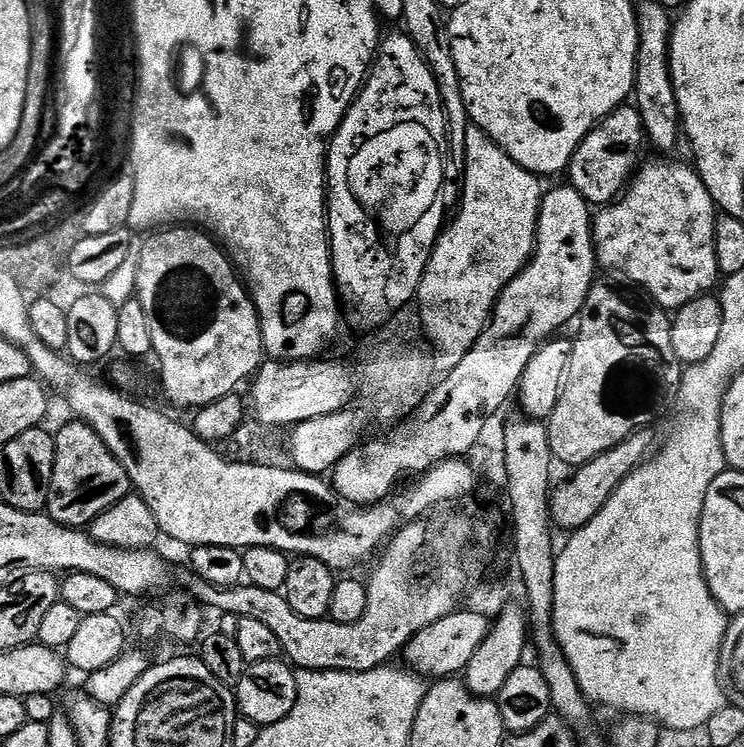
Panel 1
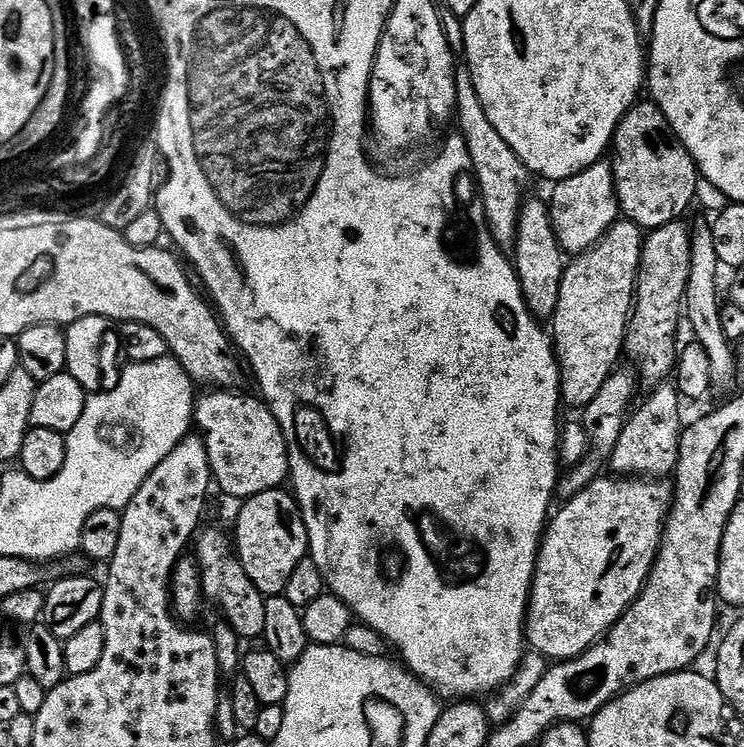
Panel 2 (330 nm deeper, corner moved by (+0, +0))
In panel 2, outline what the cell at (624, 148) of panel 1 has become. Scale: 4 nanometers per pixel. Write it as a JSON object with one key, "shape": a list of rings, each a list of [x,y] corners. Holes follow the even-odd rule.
{"shape":[[[637,102],[632,105],[632,109],[620,120],[610,145],[610,163],[623,219],[632,220],[642,230],[661,228],[681,219],[696,196],[696,180],[698,181],[696,164],[682,142],[672,133],[668,119],[658,105],[654,102],[647,103]]]}

